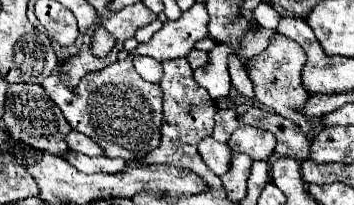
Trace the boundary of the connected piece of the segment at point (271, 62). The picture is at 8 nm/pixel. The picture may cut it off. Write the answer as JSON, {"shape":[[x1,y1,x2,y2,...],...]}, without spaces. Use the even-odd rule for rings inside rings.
{"shape":[[276,33,270,39,268,47,262,53,258,53,250,59,244,59,244,63,248,65,248,75,254,85,256,101,262,103,266,109,294,121,306,135,314,137,314,121,310,117,304,117,304,113,300,113,300,109,304,107,304,101,308,101,308,93,304,93,304,89,300,89,300,73,302,73,304,61,306,61,304,49,296,41,292,41,280,33]]}

